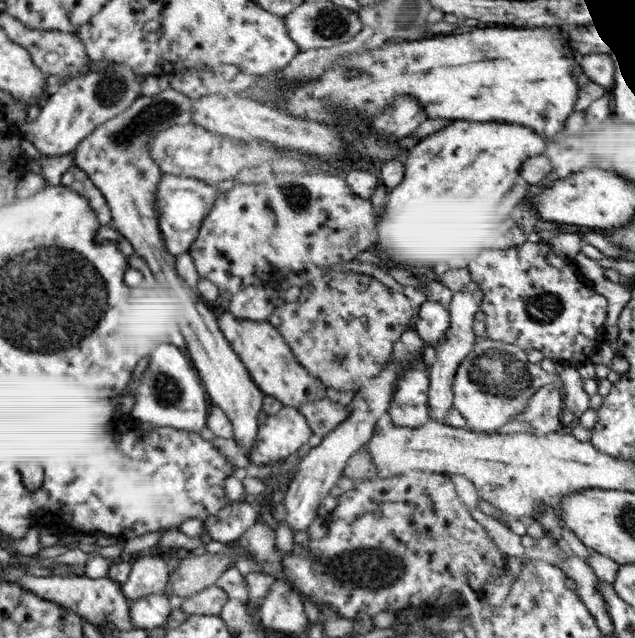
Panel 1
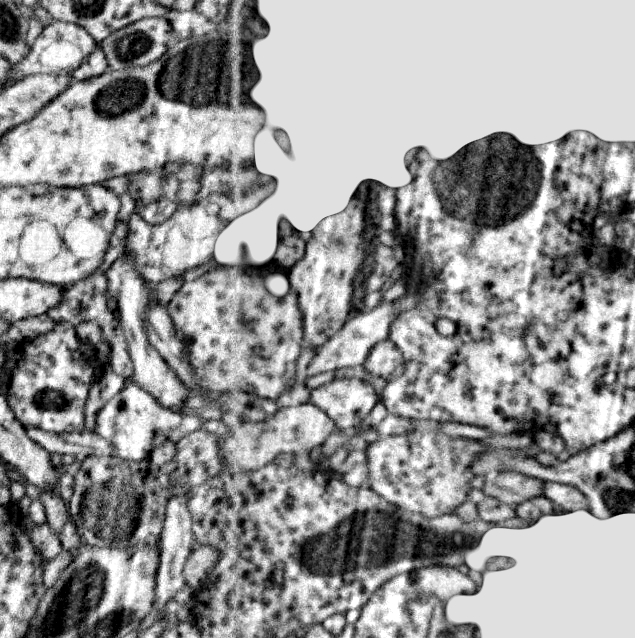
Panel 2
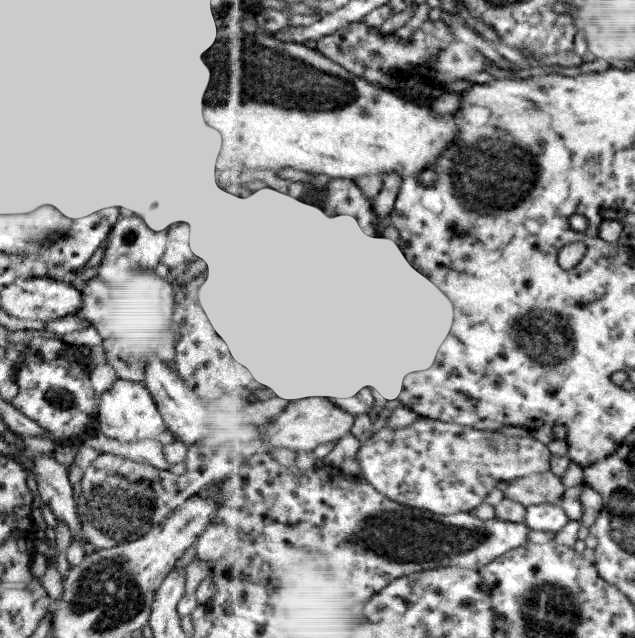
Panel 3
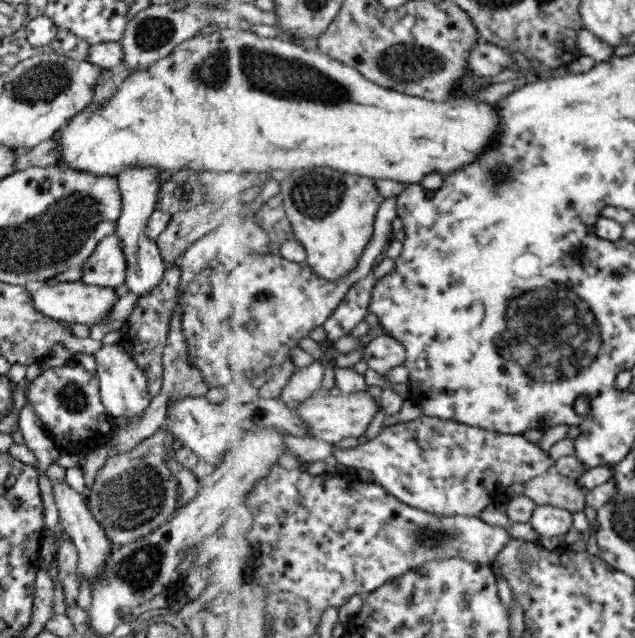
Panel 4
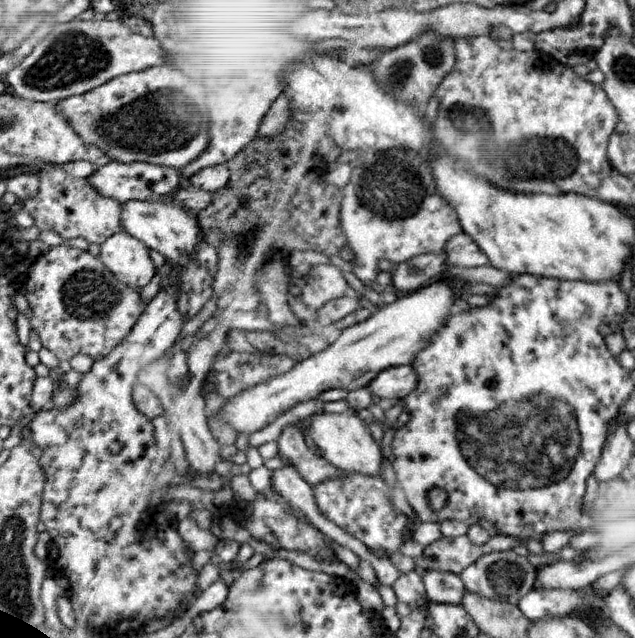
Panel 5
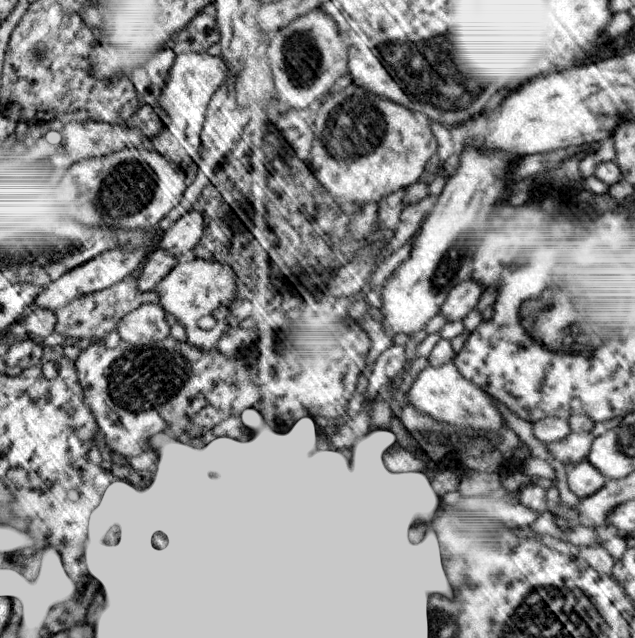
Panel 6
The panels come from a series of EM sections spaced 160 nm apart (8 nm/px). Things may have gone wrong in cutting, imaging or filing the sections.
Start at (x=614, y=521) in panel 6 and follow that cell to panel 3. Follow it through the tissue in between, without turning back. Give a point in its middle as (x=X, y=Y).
(x=545, y=517)

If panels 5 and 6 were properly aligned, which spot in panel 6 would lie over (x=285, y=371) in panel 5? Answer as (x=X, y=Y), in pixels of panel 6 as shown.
(x=341, y=359)

